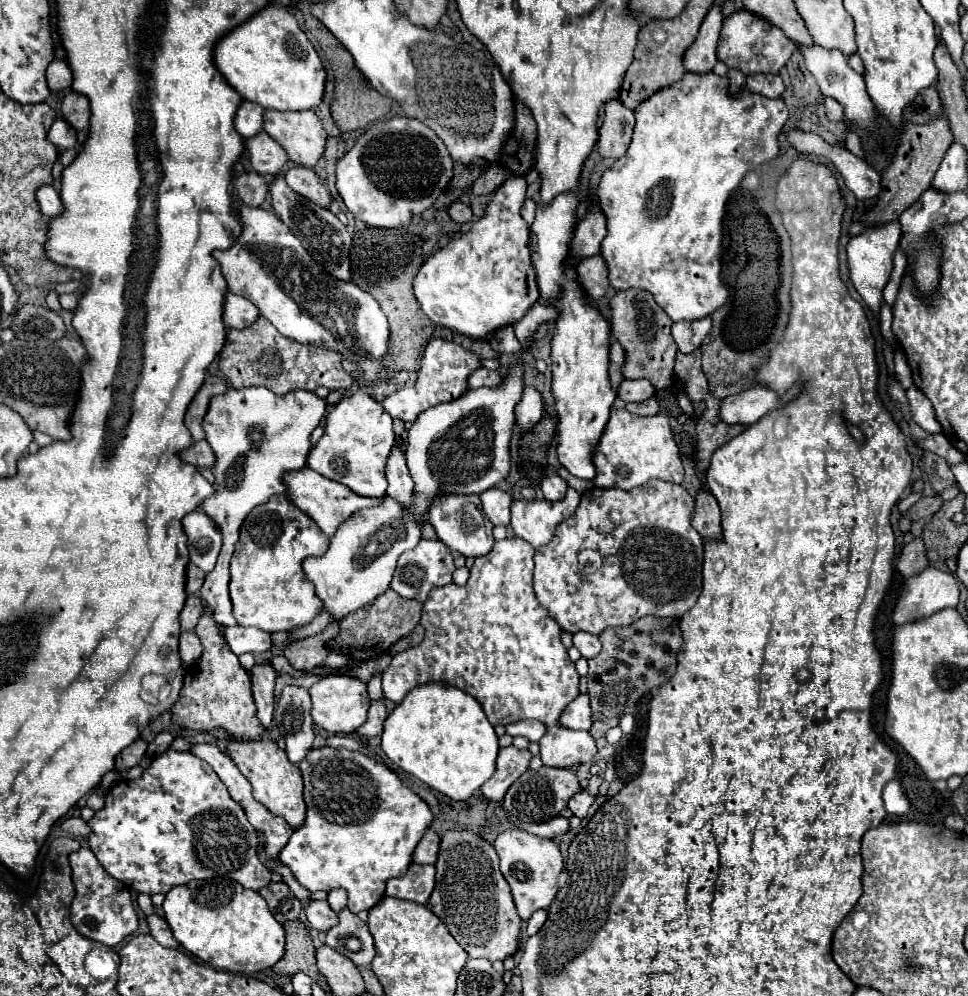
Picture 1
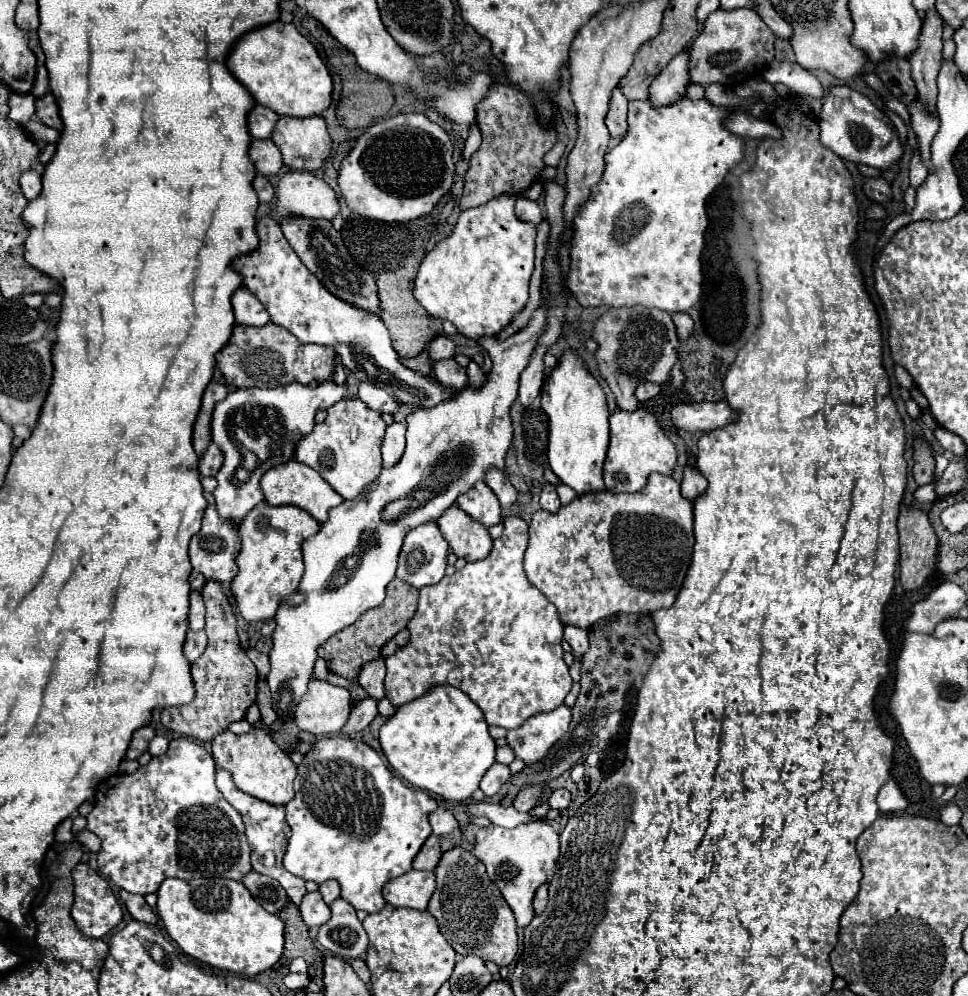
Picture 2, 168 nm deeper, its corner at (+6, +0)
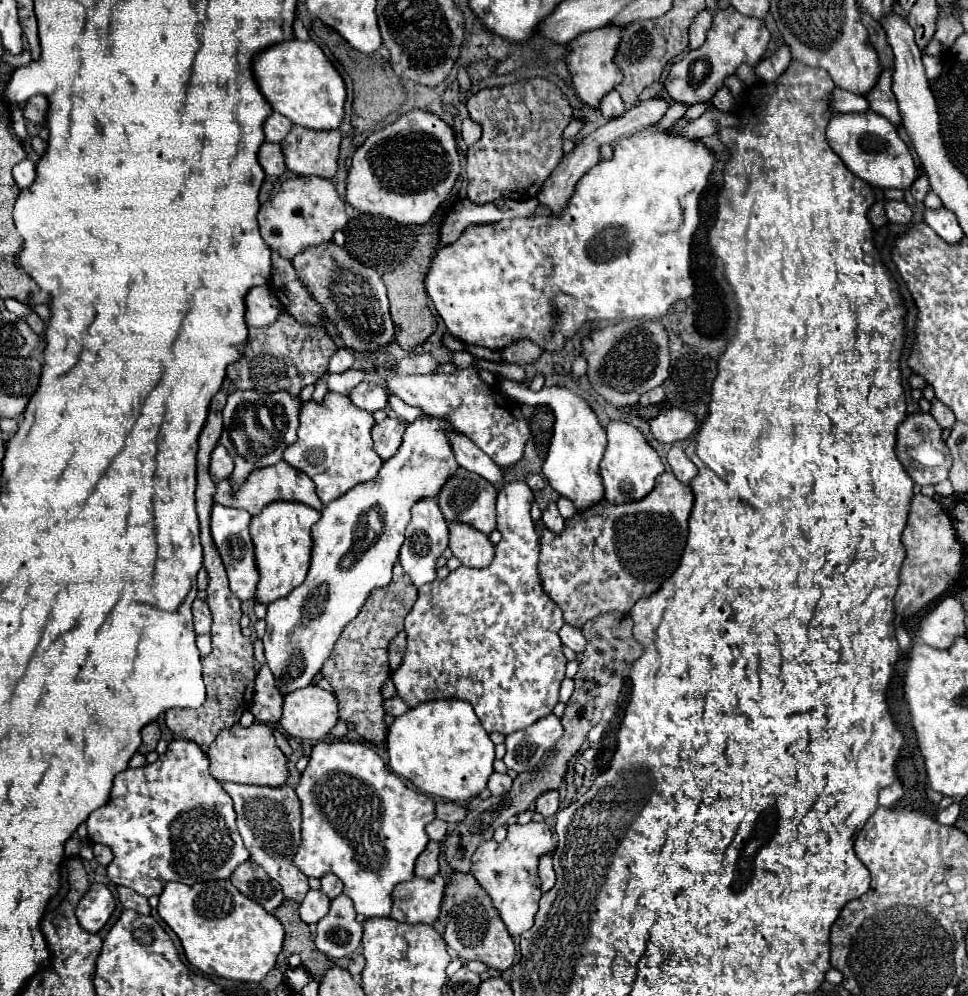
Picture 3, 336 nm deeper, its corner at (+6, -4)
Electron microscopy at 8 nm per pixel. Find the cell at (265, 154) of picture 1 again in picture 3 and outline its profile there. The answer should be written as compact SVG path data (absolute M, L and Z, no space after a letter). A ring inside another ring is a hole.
M265 142L261 146L261 150L259 150L259 164L263 166L263 170L265 170L267 176L281 176L285 172L281 144Z

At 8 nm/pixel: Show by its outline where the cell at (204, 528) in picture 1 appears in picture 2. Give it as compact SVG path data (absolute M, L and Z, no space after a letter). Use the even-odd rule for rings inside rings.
M209 504L203 516L203 526L201 530L191 538L189 544L189 558L193 564L193 570L201 572L205 576L205 580L215 580L223 586L223 590L227 592L233 576L237 574L237 564L235 564L235 556L239 552L239 536L237 536L237 526L233 526L231 522L221 520L221 516L217 514L215 506Z

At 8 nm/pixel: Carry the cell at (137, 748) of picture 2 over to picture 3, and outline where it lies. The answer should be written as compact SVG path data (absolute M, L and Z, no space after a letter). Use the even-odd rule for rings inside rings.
M151 722L149 726L145 726L145 728L141 730L141 736L143 736L143 744L141 744L139 752L141 752L141 754L147 754L147 752L155 750L155 746L157 746L157 742L159 742L159 738L161 738L159 724L157 724L157 722Z

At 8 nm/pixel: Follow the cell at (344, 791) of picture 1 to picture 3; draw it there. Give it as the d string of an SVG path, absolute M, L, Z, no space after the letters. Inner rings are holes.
M323 738L313 746L309 766L301 774L301 782L295 792L303 806L303 838L295 854L295 864L299 870L313 878L321 878L323 874L333 872L343 882L343 892L353 900L357 914L367 918L389 916L393 906L393 888L415 876L415 860L429 842L425 826L435 818L433 798L407 788L399 776L385 766L383 758L369 746L333 738Z

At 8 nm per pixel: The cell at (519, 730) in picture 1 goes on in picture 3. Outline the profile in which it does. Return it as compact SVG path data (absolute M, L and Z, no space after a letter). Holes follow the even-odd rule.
M553 714L537 720L533 726L525 730L517 730L507 736L505 746L507 754L503 762L507 768L515 772L531 772L537 768L541 756L555 746L555 742L563 736L561 720Z

